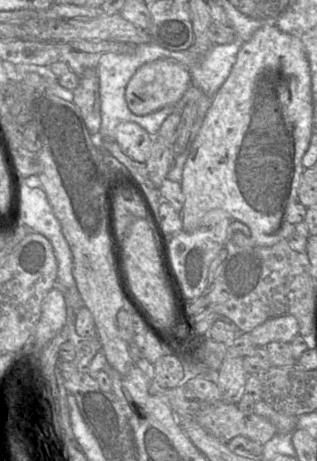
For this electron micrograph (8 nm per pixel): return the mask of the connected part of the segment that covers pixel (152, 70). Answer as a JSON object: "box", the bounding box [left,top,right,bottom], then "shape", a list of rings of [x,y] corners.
{"box":[125,59,191,116],"shape":[[[174,59],[155,60],[141,66],[131,77],[125,89],[125,100],[134,114],[144,116],[178,103],[191,83],[191,73],[181,63]]]}

